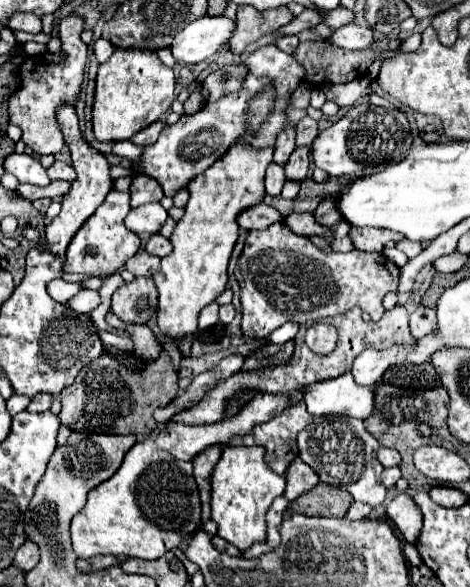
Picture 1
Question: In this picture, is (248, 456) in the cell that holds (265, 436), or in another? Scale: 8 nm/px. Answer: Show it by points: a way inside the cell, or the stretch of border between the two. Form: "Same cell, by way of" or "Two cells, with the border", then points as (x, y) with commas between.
Two cells, with the border (226, 446), (261, 446), (265, 450), (265, 463), (275, 473), (285, 476)

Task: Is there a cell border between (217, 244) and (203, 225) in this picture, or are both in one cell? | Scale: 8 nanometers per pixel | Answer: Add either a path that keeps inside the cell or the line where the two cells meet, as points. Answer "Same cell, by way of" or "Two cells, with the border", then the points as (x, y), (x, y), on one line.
Same cell, by way of (212, 235)

